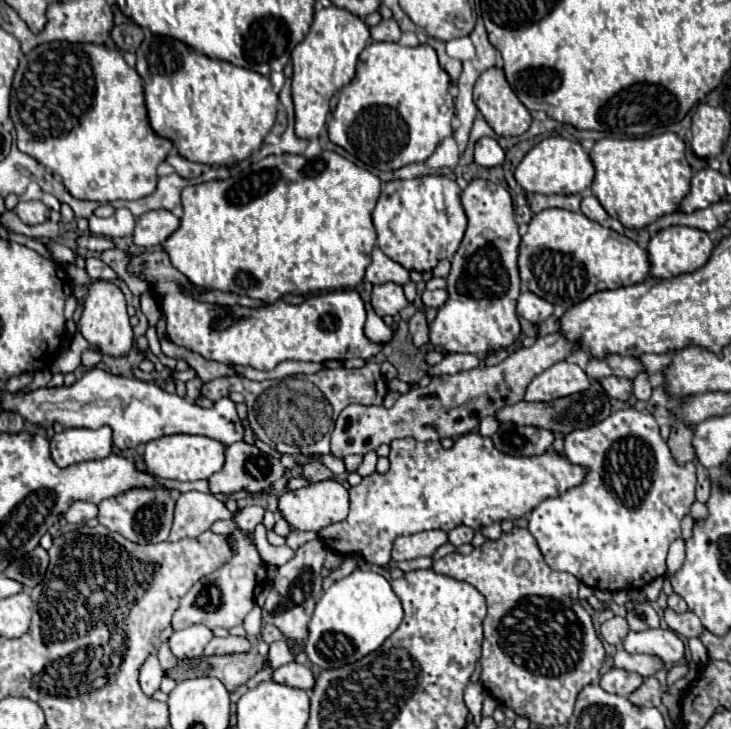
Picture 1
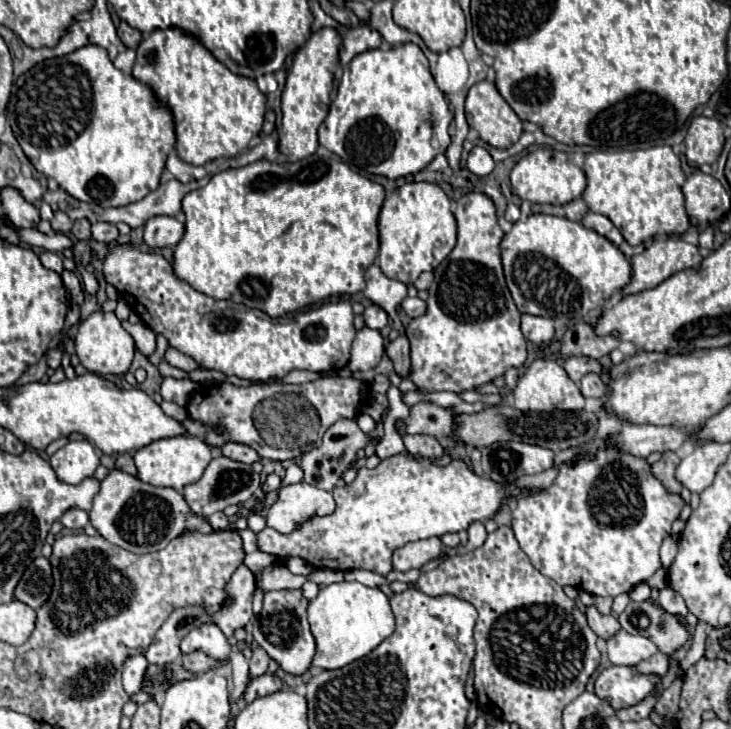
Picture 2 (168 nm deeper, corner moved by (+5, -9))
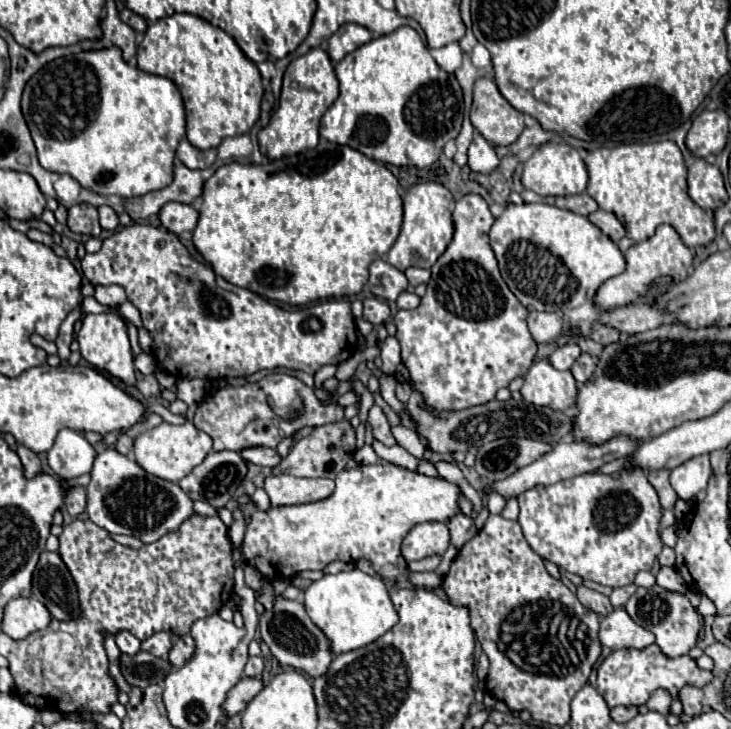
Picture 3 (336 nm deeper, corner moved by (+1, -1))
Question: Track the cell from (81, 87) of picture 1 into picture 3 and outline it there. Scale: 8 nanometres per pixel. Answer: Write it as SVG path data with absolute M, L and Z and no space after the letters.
M118 47L68 55L42 67L24 89L22 113L36 143L40 165L54 173L72 175L82 187L94 193L128 199L142 197L172 183L176 147L186 135L182 95L168 77L130 67Z

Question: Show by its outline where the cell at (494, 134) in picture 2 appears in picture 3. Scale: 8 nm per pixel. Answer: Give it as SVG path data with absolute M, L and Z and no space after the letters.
M482 77L474 85L470 121L474 129L492 145L510 145L524 129L524 115L500 95L490 77Z

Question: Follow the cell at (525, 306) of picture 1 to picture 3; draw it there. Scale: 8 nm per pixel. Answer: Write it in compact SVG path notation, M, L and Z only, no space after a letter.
M530 311L528 315L528 329L536 343L550 343L562 333L562 317L556 313L540 313Z

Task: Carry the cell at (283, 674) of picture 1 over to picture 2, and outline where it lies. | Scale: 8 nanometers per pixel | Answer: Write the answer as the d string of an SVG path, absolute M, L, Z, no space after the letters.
M264 673L264 675L252 679L252 683L246 687L244 699L246 699L246 703L250 703L250 701L254 701L258 697L266 697L266 695L282 691L282 689L284 689L284 683L282 683L282 679L278 675Z

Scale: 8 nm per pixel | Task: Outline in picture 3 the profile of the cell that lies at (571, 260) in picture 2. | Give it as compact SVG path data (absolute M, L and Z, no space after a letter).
M508 203L504 213L496 217L490 229L490 247L496 255L500 275L528 311L570 311L584 301L592 301L596 289L610 277L620 275L626 267L624 255L596 225L586 217L568 209L558 209L546 203Z

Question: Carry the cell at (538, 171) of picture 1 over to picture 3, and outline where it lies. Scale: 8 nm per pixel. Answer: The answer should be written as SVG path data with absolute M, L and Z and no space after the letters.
M546 143L540 145L534 155L524 163L524 173L522 173L522 185L538 195L578 195L586 191L588 185L588 171L578 155L576 149L572 149L566 143Z

